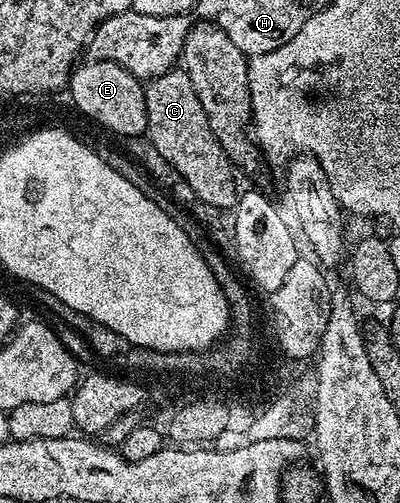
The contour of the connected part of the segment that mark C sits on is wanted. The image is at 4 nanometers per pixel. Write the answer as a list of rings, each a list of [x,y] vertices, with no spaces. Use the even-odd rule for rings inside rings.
[[[173,70],[147,81],[144,97],[148,110],[146,139],[154,146],[154,150],[158,150],[158,154],[162,154],[162,158],[169,160],[172,168],[178,170],[178,174],[182,174],[182,178],[190,186],[190,190],[194,190],[196,199],[201,205],[204,203],[212,208],[235,209],[238,199],[237,173],[234,171],[232,161],[228,159],[226,150],[222,150],[218,138],[214,138],[214,130],[210,130],[206,110],[202,110],[202,102],[198,102],[198,94],[194,94],[194,85],[190,83],[187,74],[183,70]]]

